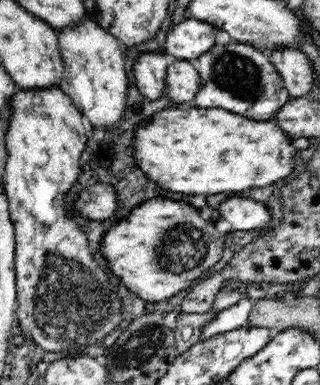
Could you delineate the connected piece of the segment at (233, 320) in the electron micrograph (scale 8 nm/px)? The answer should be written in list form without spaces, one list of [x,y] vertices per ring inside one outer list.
[[[250,294],[247,298],[239,300],[235,305],[215,314],[202,327],[199,341],[204,341],[209,337],[245,326],[255,302],[255,295]]]

